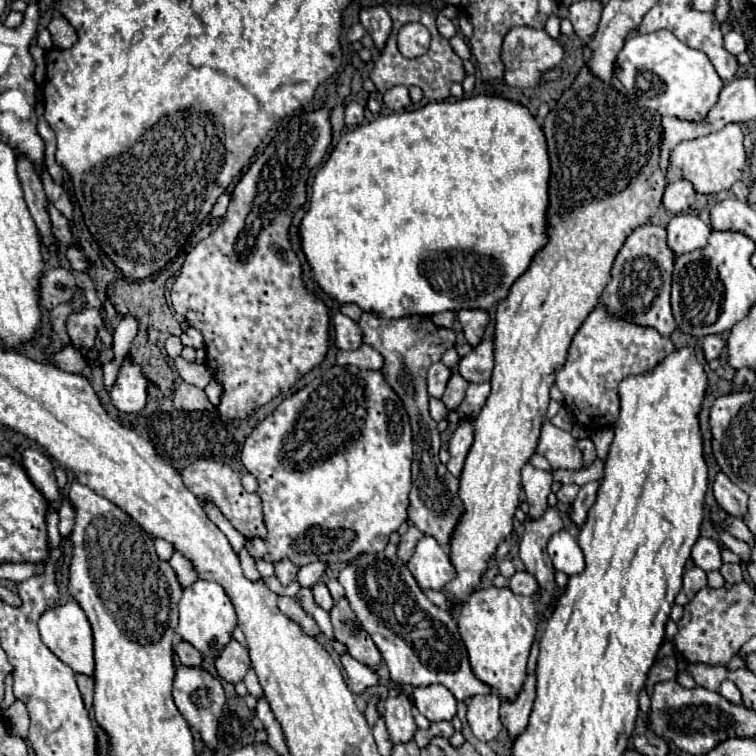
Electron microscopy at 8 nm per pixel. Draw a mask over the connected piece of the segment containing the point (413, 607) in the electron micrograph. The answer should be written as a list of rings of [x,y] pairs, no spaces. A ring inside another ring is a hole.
[[[388,543],[382,553],[358,555],[340,571],[338,581],[344,587],[346,599],[356,611],[362,627],[382,651],[382,657],[394,681],[408,683],[412,687],[428,687],[440,683],[448,687],[458,701],[492,693],[492,687],[480,681],[468,663],[468,651],[460,639],[456,619],[448,611],[428,601],[428,597],[422,593],[416,579],[408,571],[406,563],[396,557],[394,543]],[[368,569],[374,571],[374,577],[380,585],[380,595],[376,597],[368,595],[368,591],[364,591],[362,587],[362,577],[366,577]]]

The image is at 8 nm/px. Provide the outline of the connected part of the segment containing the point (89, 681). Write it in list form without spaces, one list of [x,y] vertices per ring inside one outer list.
[[[76,675],[76,683],[78,683],[78,689],[84,697],[84,705],[88,711],[92,711],[92,697],[94,697],[94,679],[92,677],[86,677],[86,675]]]

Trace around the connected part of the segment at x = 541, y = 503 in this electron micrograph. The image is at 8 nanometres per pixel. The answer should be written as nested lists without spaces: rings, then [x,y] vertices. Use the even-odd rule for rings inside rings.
[[[530,463],[524,465],[522,469],[522,487],[524,487],[524,495],[526,495],[526,503],[530,505],[530,517],[540,517],[548,503],[548,495],[550,495],[550,485],[552,485],[552,473],[550,471],[542,471],[532,467]]]

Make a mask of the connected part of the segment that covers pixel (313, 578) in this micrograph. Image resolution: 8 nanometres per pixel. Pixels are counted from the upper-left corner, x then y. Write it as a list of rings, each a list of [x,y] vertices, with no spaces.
[[[322,561],[304,565],[304,567],[300,567],[300,571],[298,571],[298,583],[300,583],[302,587],[312,587],[312,585],[316,585],[316,583],[320,581],[320,577],[326,573],[326,569],[328,569],[328,565],[322,563]]]

